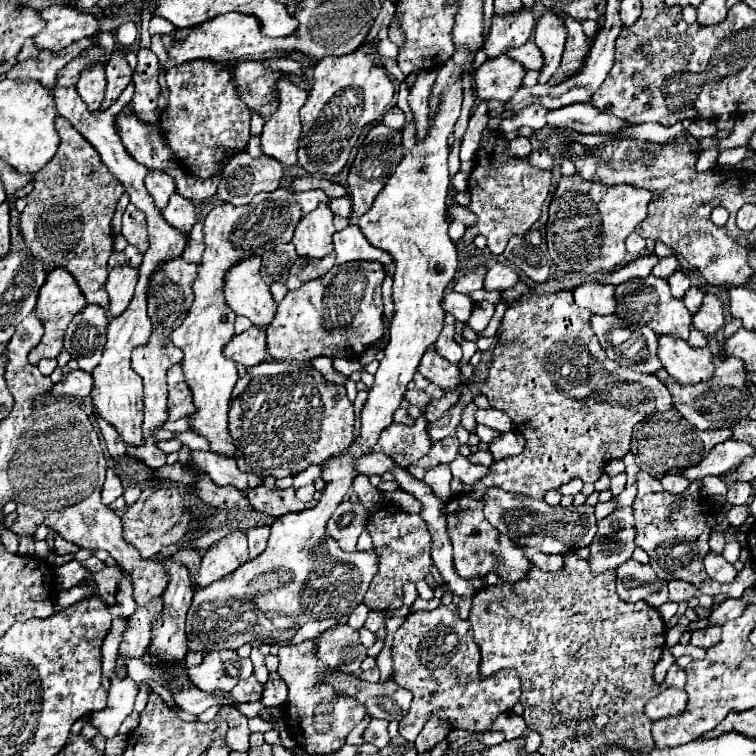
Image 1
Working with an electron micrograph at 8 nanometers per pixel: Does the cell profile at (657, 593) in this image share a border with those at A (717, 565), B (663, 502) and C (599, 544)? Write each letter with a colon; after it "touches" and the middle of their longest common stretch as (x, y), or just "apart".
A: apart
B: touches (657, 573)
C: touches (623, 562)

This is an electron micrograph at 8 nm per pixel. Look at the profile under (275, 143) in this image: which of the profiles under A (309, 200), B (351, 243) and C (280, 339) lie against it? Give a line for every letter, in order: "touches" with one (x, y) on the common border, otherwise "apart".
A: apart
B: apart
C: apart

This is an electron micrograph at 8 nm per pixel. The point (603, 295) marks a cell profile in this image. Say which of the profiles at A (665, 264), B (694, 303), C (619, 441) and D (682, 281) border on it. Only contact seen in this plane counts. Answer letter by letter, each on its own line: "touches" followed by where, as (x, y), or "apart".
A: apart
B: apart
C: touches (577, 304)
D: apart

